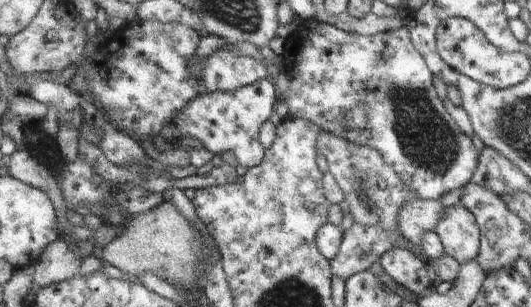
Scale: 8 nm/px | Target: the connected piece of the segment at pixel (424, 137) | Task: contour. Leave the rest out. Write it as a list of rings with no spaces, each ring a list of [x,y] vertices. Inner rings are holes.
[[[302,24],[288,39],[285,50],[282,62],[290,83],[284,91],[279,92],[278,102],[287,106],[288,116],[311,120],[324,131],[333,132],[348,142],[377,150],[397,174],[405,178],[413,190],[417,190],[422,200],[439,199],[442,194],[471,181],[479,165],[479,155],[470,138],[460,131],[452,116],[445,112],[447,108],[443,108],[435,96],[435,90],[431,88],[429,66],[417,51],[407,24],[399,30],[375,35],[359,35],[339,30],[331,24]],[[359,102],[370,106],[370,128],[363,133],[342,131],[334,121],[339,119],[343,110],[349,110]]]

